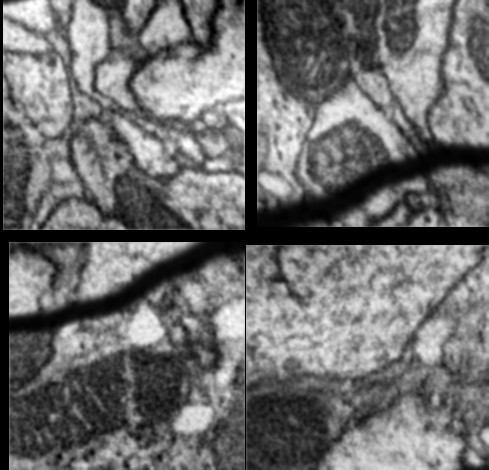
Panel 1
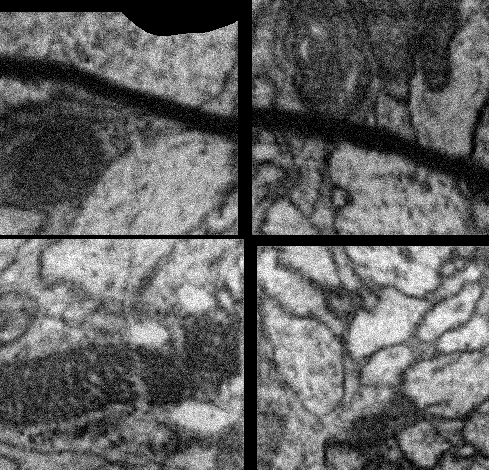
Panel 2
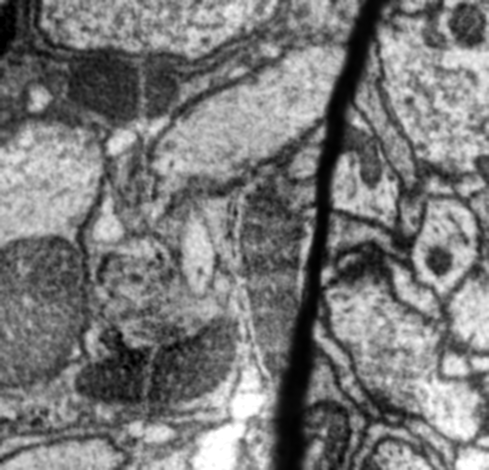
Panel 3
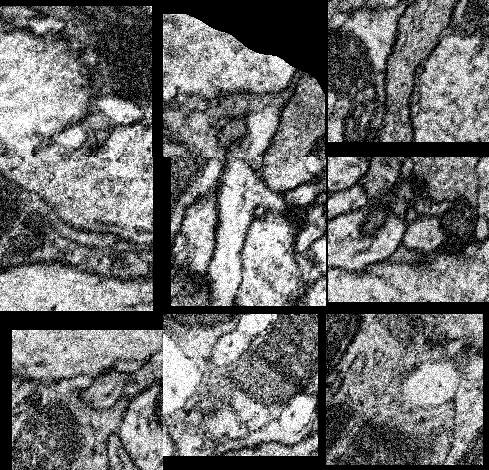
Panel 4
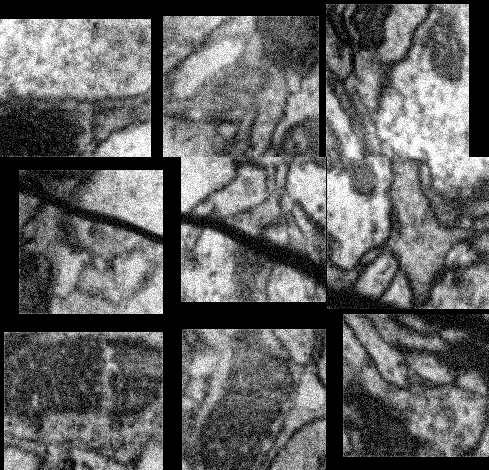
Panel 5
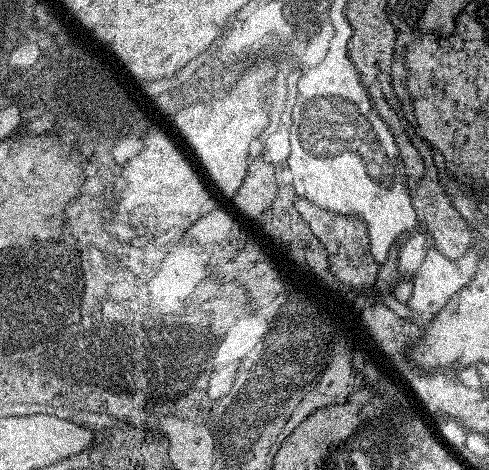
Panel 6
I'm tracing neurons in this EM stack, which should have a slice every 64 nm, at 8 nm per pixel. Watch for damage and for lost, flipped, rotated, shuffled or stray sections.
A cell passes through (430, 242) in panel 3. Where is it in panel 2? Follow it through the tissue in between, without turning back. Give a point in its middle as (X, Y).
(470, 338)

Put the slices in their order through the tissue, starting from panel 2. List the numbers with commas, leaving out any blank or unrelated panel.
2, 1, 5, 6, 4, 3

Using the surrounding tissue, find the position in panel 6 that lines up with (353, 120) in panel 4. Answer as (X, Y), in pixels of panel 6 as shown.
(374, 164)

